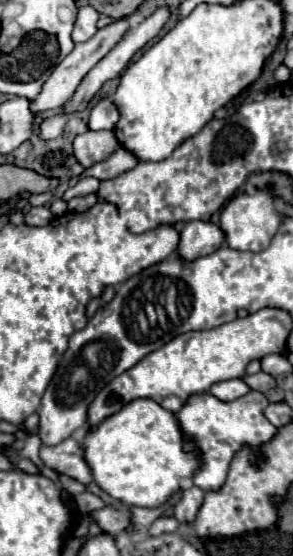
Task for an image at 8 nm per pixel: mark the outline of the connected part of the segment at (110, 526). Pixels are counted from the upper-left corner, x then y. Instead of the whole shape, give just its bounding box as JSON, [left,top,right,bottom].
[89,505,129,537]

